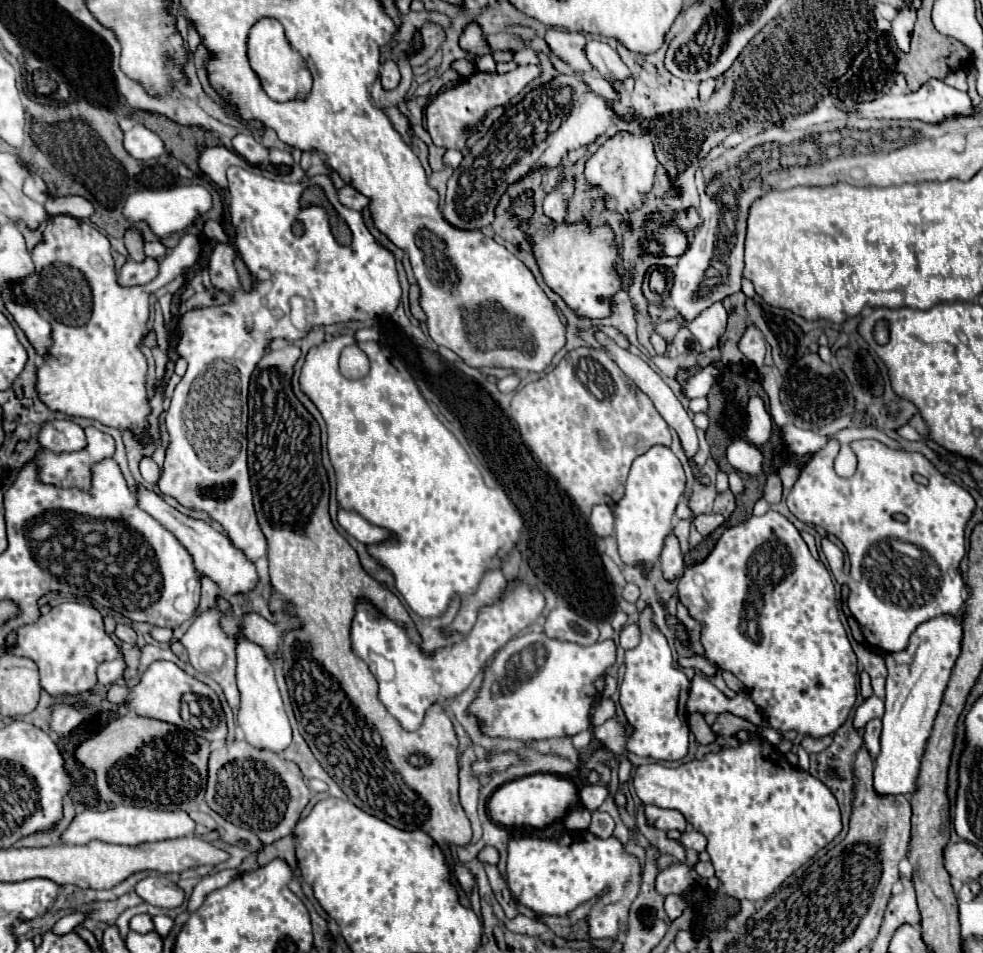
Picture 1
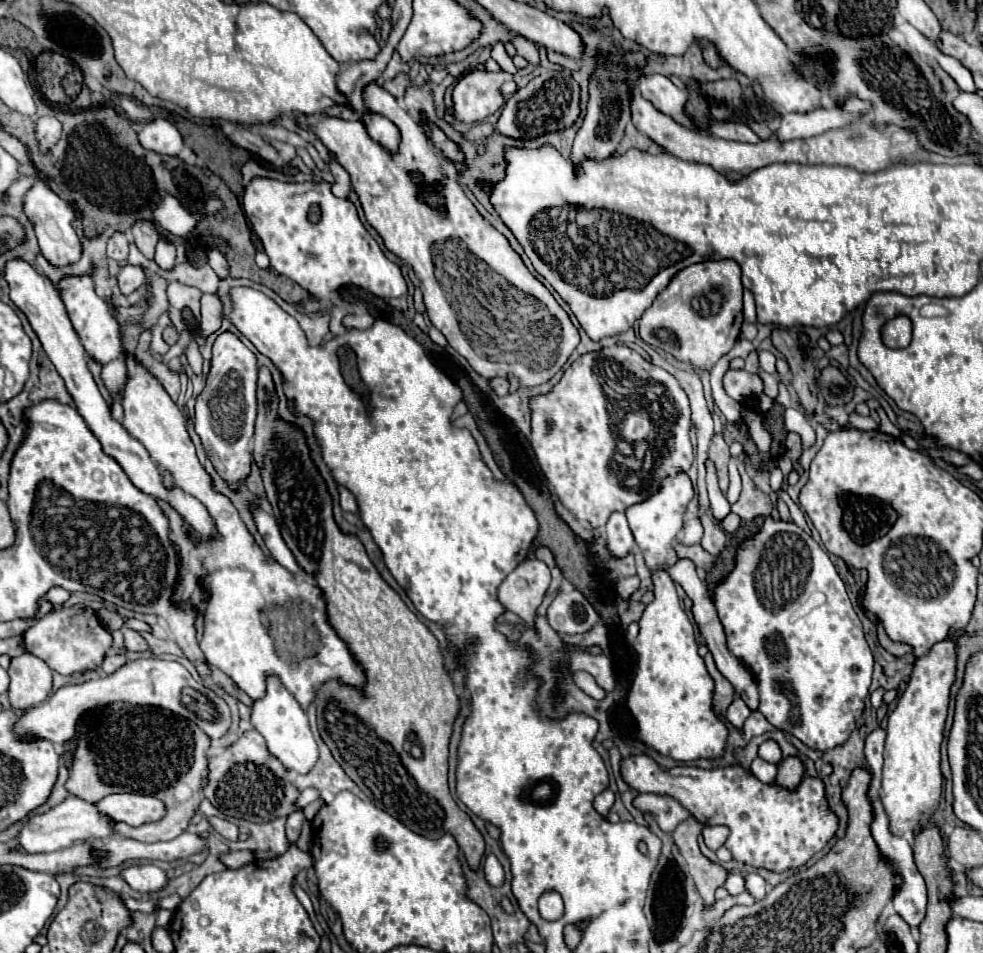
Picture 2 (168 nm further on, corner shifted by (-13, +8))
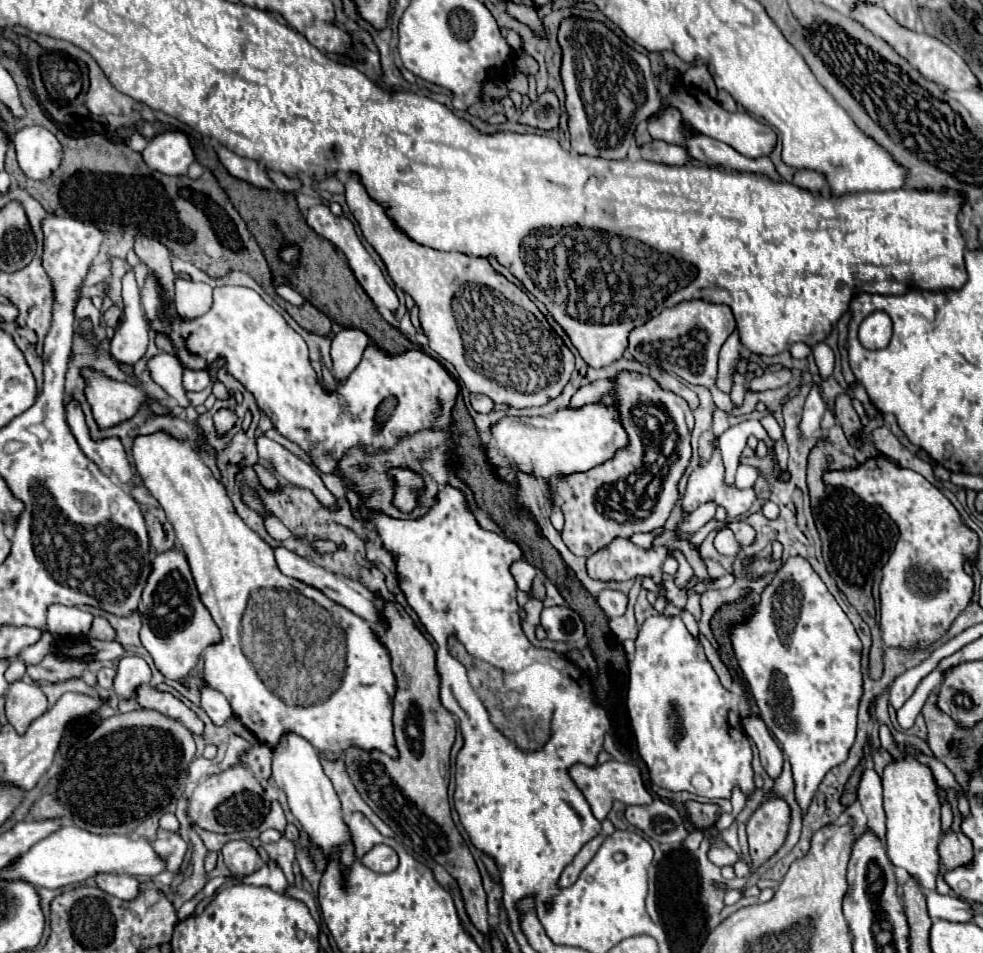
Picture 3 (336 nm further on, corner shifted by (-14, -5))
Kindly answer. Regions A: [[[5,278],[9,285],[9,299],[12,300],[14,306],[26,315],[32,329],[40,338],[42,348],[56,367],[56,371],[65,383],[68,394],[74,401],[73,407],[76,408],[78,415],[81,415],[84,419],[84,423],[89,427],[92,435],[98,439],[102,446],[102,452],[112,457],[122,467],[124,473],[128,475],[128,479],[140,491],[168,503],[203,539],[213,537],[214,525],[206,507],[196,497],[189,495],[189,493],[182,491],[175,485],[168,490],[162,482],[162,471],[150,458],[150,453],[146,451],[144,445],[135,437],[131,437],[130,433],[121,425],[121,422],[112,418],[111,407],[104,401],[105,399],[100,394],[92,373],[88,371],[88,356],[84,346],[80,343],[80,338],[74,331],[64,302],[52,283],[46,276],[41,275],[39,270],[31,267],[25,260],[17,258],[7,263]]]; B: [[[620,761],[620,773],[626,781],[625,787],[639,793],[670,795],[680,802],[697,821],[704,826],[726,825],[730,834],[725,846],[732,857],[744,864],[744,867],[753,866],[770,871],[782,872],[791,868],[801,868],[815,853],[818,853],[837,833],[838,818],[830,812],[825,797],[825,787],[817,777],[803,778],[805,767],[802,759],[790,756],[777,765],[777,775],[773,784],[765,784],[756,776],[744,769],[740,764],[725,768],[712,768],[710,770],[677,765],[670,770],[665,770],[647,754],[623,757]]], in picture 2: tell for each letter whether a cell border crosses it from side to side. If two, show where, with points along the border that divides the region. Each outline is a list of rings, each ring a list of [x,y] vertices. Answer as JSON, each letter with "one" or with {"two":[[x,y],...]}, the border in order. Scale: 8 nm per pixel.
{"A":"one","B":{"two":[[803,778],[793,790],[788,790],[774,783]]}}

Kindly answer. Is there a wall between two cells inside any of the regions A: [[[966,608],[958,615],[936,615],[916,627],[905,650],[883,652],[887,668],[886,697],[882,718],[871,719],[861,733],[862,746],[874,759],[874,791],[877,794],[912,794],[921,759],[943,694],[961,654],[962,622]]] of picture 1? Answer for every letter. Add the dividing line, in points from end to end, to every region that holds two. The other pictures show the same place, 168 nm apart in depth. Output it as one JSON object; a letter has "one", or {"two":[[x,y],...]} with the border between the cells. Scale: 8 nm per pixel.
{"A":{"two":[[882,718],[879,753],[874,760]]}}

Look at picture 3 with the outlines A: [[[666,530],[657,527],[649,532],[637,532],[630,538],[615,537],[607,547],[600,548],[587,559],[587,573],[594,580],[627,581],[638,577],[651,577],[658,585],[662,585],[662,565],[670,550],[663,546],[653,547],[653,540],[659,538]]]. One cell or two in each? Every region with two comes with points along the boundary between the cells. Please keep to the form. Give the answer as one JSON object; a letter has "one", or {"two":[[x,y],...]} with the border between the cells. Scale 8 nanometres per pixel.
{"A":{"two":[[630,538],[641,547],[653,547]]}}

